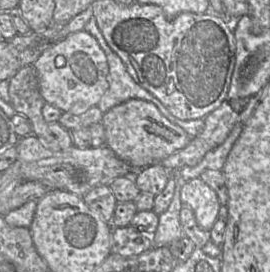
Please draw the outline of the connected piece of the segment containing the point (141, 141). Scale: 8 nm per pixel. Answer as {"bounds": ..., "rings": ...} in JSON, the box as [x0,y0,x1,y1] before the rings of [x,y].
{"bounds":[101,99,192,170],"rings":[[[131,99],[111,108],[104,113],[101,123],[105,129],[105,146],[112,149],[133,170],[160,164],[163,159],[185,148],[192,139],[184,129],[170,122],[153,103],[141,99]]]}

